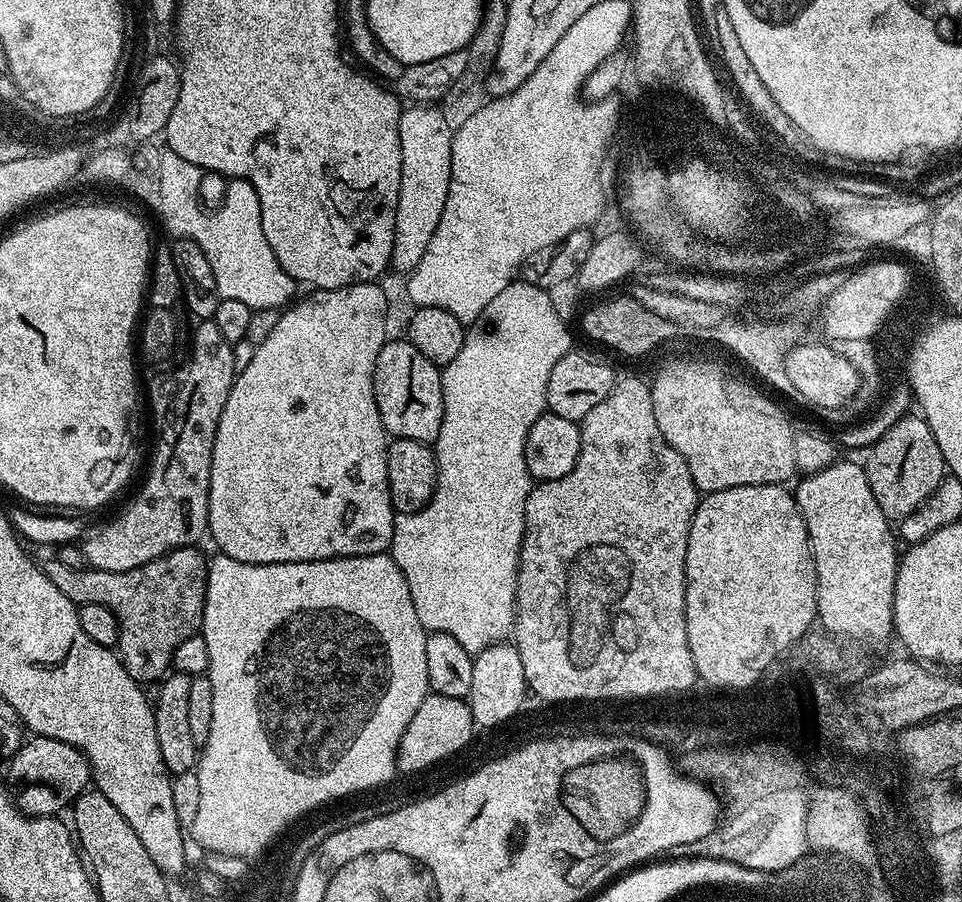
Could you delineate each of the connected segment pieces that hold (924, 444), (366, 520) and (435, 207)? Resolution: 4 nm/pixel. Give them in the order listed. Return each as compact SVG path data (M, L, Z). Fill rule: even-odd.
M907 414L894 422L867 449L866 455L868 457L863 457L862 463L870 490L874 490L874 499L890 522L904 520L918 510L918 506L938 490L938 482L942 482L946 475L942 450L938 450L938 442L920 414Z
M353 284L348 288L334 288L331 290L316 290L305 300L297 299L291 306L285 307L278 318L278 326L266 337L266 342L255 345L251 349L252 357L248 360L248 365L241 367L236 373L236 381L232 384L230 394L226 398L226 406L222 406L222 418L218 418L218 430L214 434L214 450L212 451L212 461L210 462L210 506L208 507L208 532L212 540L217 544L219 551L225 556L234 558L238 562L247 564L293 564L294 562L310 562L311 560L333 560L336 556L365 556L366 554L378 554L388 552L392 547L392 535L394 534L394 522L397 518L397 511L392 506L392 495L390 494L390 482L388 481L388 467L386 458L388 457L388 445L390 437L388 431L382 426L382 418L378 414L378 402L374 402L374 386L372 385L372 375L374 374L374 362L378 358L378 350L389 339L390 322L386 318L386 300L381 296L380 289L357 290Z
M413 103L400 113L400 145L402 146L402 178L398 190L398 210L394 230L394 250L391 267L401 273L411 273L422 262L434 230L438 230L438 218L446 206L446 194L450 190L450 154L453 130L446 124L441 109L431 103Z

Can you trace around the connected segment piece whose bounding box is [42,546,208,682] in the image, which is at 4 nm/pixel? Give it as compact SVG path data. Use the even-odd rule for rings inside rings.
M189 546L175 548L173 552L167 552L165 556L154 558L134 570L122 570L121 572L107 572L97 568L84 567L74 569L66 566L55 558L43 561L42 567L46 578L66 594L72 603L79 606L82 604L105 604L118 618L118 655L124 664L124 669L135 680L147 682L159 681L172 668L174 650L178 650L181 642L186 638L197 635L204 623L204 599L206 598L206 578L208 577L208 560L199 552L199 547Z

